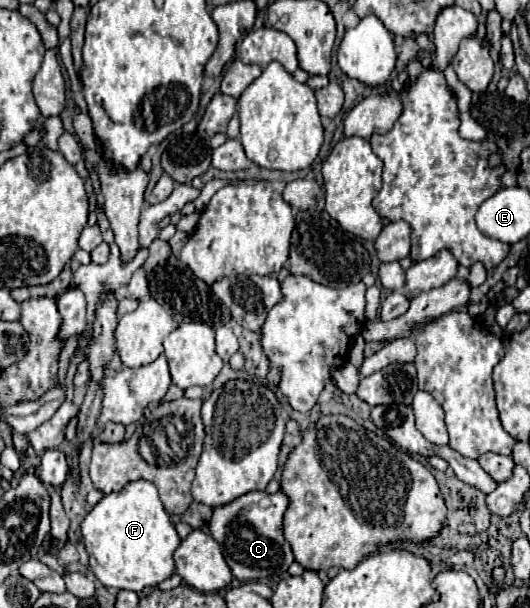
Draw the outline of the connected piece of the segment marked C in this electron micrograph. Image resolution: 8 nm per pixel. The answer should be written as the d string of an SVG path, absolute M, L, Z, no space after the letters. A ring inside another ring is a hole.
M248 492L226 506L214 508L210 520L210 532L218 540L224 560L232 570L232 576L240 582L260 580L270 582L284 572L294 562L292 548L282 536L282 518L288 508L288 498L282 492L266 494L266 492Z

